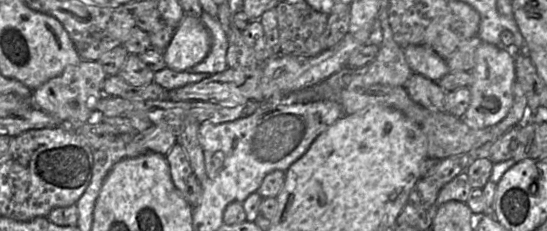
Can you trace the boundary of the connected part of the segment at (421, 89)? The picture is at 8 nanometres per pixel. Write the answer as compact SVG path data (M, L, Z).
M414 73L404 85L413 101L434 112L446 112L444 106L444 92L440 86L428 78Z

